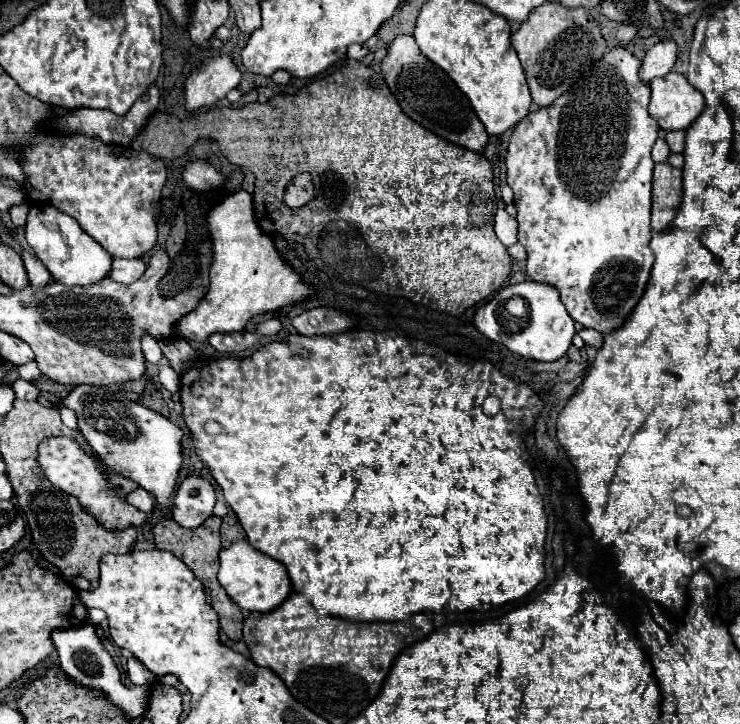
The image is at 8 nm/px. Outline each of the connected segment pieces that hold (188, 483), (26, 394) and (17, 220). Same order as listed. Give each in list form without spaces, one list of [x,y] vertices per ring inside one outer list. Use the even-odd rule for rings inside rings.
[[[188,476],[174,498],[172,518],[184,528],[198,528],[208,516],[212,516],[216,494],[212,484],[200,476]]]
[[[20,377],[12,384],[12,388],[15,391],[16,398],[20,400],[36,400],[40,393],[40,390],[34,383]]]
[[[22,204],[22,206],[14,206],[10,210],[10,218],[16,226],[26,226],[26,218],[28,218],[28,204]]]

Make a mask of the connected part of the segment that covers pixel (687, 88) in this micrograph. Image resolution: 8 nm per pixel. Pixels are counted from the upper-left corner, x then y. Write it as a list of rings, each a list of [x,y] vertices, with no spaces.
[[[668,72],[662,78],[654,78],[650,82],[650,90],[652,90],[652,100],[648,106],[650,116],[658,122],[660,128],[668,130],[686,130],[704,110],[704,96],[688,84],[688,80],[682,74],[676,72]]]

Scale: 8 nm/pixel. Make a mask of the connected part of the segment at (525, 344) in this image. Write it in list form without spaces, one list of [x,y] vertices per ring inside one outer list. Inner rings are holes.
[[[526,280],[522,284],[514,284],[514,286],[506,286],[490,302],[480,306],[474,312],[472,320],[474,320],[474,326],[478,328],[478,332],[484,334],[486,338],[490,338],[492,342],[504,344],[514,354],[520,354],[524,358],[532,358],[538,362],[560,360],[566,354],[566,350],[572,342],[572,336],[576,332],[574,320],[568,316],[564,304],[560,302],[558,290],[548,284],[540,284],[540,282],[532,282],[532,280]],[[512,296],[522,296],[526,300],[526,304],[528,304],[526,318],[514,318],[506,310],[504,304]]]

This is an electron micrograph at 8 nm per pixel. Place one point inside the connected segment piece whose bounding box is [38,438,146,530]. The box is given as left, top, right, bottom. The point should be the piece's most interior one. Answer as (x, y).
(62, 460)

